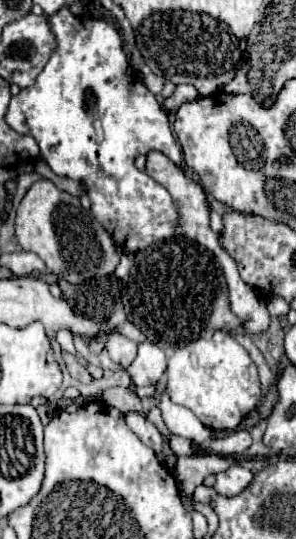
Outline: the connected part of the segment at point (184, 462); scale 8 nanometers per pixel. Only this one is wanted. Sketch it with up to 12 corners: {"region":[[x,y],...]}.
{"region":[[186,457],[176,461],[180,493],[192,497],[210,475],[238,463],[232,457]]}

